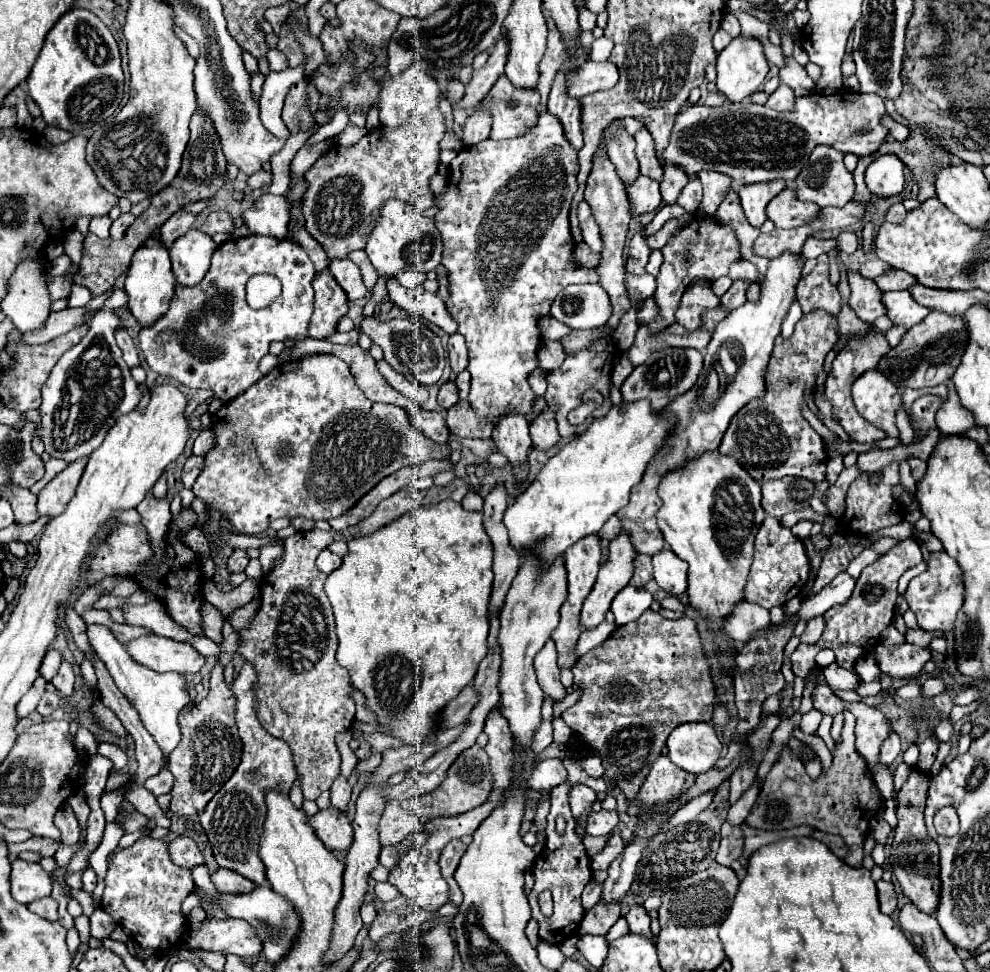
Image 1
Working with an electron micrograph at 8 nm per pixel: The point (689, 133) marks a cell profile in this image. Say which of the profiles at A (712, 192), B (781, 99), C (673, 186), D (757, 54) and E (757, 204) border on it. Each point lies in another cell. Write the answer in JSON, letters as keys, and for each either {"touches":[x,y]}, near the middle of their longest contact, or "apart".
{"A":{"touches":[717,171]},"B":{"touches":[781,110]},"C":{"touches":[679,167]},"D":{"touches":[736,102]},"E":{"touches":[764,181]}}

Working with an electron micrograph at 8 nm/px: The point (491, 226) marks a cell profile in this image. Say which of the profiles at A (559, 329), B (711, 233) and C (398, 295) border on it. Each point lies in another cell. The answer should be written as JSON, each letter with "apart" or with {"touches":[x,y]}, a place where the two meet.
{"A":{"touches":[538,326]},"B":"apart","C":{"touches":[451,316]}}

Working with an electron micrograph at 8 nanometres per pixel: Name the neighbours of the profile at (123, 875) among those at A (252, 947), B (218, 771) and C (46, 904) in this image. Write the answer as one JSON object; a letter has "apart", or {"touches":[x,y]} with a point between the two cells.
{"A":{"touches":[184,937]},"B":"apart","C":"apart"}

